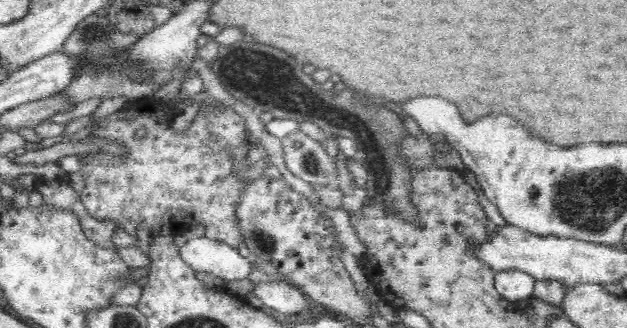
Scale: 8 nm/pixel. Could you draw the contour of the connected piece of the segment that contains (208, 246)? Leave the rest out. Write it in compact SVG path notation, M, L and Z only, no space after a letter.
M206 236L186 241L179 254L195 272L204 271L221 280L244 279L250 274L251 259L240 256L235 247Z

